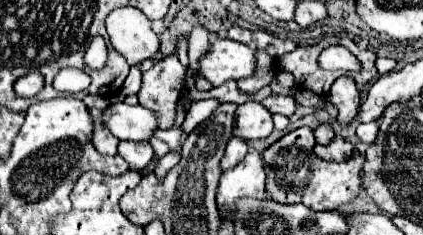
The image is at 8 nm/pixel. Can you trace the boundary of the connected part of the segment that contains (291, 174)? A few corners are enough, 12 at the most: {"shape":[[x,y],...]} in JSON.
{"shape":[[313,130],[263,152],[275,202],[337,210],[361,190],[361,154],[325,162]]}

